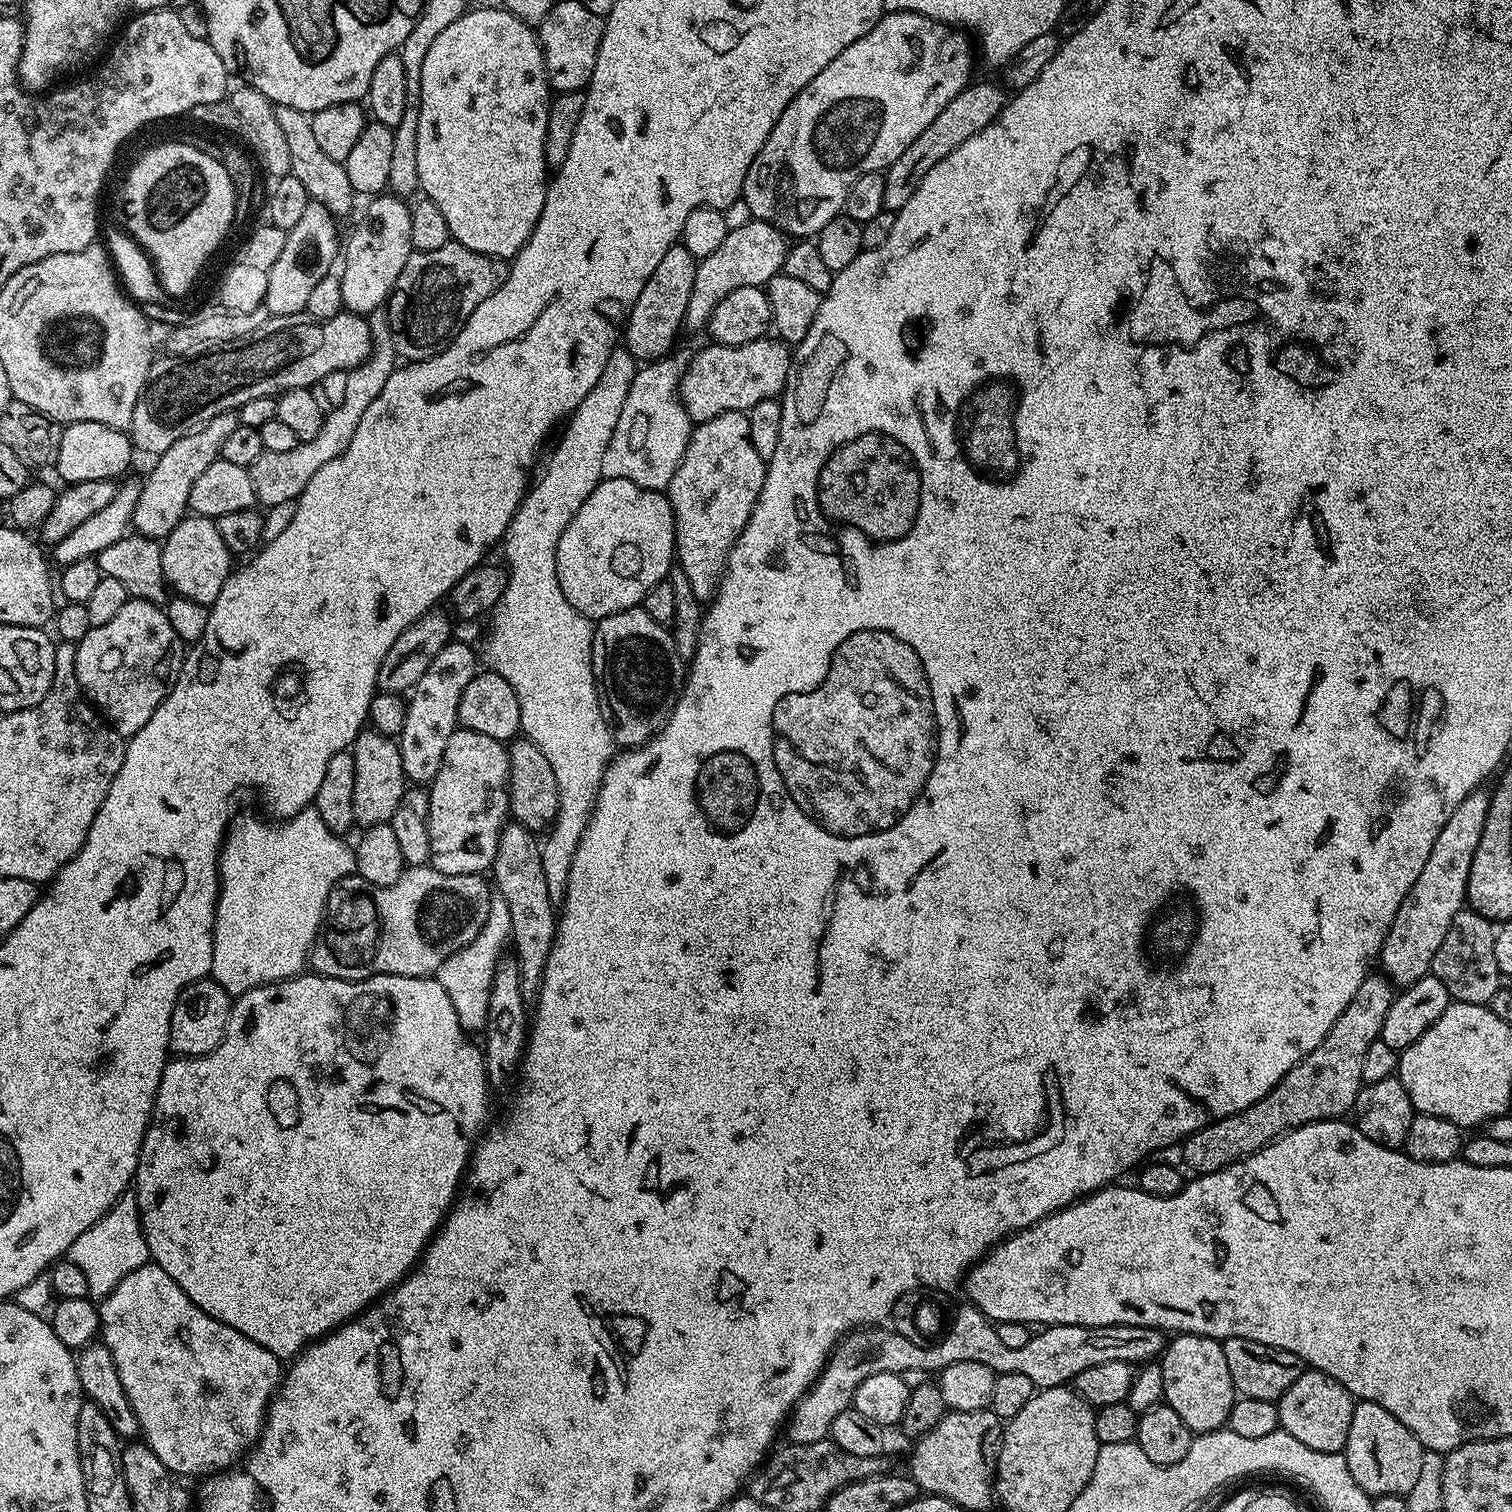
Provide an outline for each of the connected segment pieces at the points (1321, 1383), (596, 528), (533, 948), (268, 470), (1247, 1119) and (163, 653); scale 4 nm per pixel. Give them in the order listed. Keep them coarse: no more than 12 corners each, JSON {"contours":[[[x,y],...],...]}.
{"contours":[[[1306,1370],[1278,1401],[1280,1428],[1343,1452],[1357,1401]],[[602,479],[558,538],[558,586],[595,622],[674,567],[663,491]],[[505,823],[490,869],[526,1000],[556,936],[540,844]],[[387,303],[366,314],[371,353],[345,375],[316,438],[249,472],[263,506],[299,499],[340,457],[398,364]],[[1369,974],[1266,1098],[1182,1141],[1217,1172],[1293,1128],[1347,1117],[1394,988]],[[129,599],[76,644],[84,699],[133,736],[170,694],[186,645]]]}

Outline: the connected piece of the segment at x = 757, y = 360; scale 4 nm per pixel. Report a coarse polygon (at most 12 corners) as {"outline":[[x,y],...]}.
{"outline":[[779,338],[709,343],[680,379],[693,425],[777,399]]}

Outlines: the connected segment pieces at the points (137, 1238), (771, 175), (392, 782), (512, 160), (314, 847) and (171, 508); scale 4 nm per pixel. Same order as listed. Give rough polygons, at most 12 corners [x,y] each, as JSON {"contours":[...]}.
{"contours":[[[135,1195],[121,1196],[66,1256],[104,1300],[149,1263]],[[889,12],[782,110],[752,219],[812,238],[973,79],[959,27]],[[361,730],[354,758],[354,818],[391,821],[406,777],[400,745]],[[465,11],[422,62],[419,191],[511,261],[546,202],[533,25]],[[316,807],[233,815],[210,976],[305,971],[353,845]],[[223,412],[155,457],[135,535],[160,542],[189,511],[190,486],[236,429]]]}

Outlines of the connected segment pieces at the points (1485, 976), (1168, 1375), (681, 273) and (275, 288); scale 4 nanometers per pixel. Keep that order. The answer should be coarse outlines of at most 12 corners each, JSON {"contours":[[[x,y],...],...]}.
{"contours":[[[1454,914],[1431,975],[1461,1004],[1483,1004],[1502,986],[1497,925]],[[1173,1335],[1163,1403],[1193,1434],[1227,1425],[1238,1393],[1221,1341]],[[666,250],[628,312],[622,344],[663,360],[684,328],[697,257]],[[310,202],[267,269],[263,307],[301,315],[342,252],[337,217]]]}

